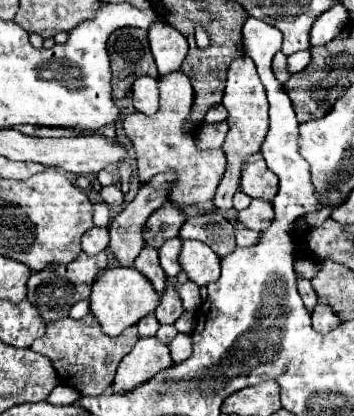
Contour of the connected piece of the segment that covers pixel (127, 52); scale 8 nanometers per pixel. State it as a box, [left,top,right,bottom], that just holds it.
[107,29,159,99]

